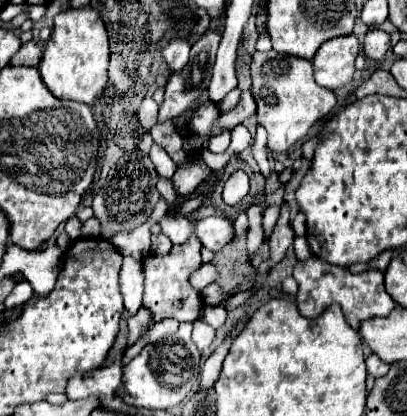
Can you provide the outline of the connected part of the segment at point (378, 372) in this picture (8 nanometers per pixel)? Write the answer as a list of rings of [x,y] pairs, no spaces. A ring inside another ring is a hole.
[[[369,355],[367,359],[365,359],[365,363],[367,363],[367,373],[371,375],[371,377],[383,377],[387,371],[389,371],[389,365],[387,363],[383,363],[381,359],[377,359],[375,355]]]

